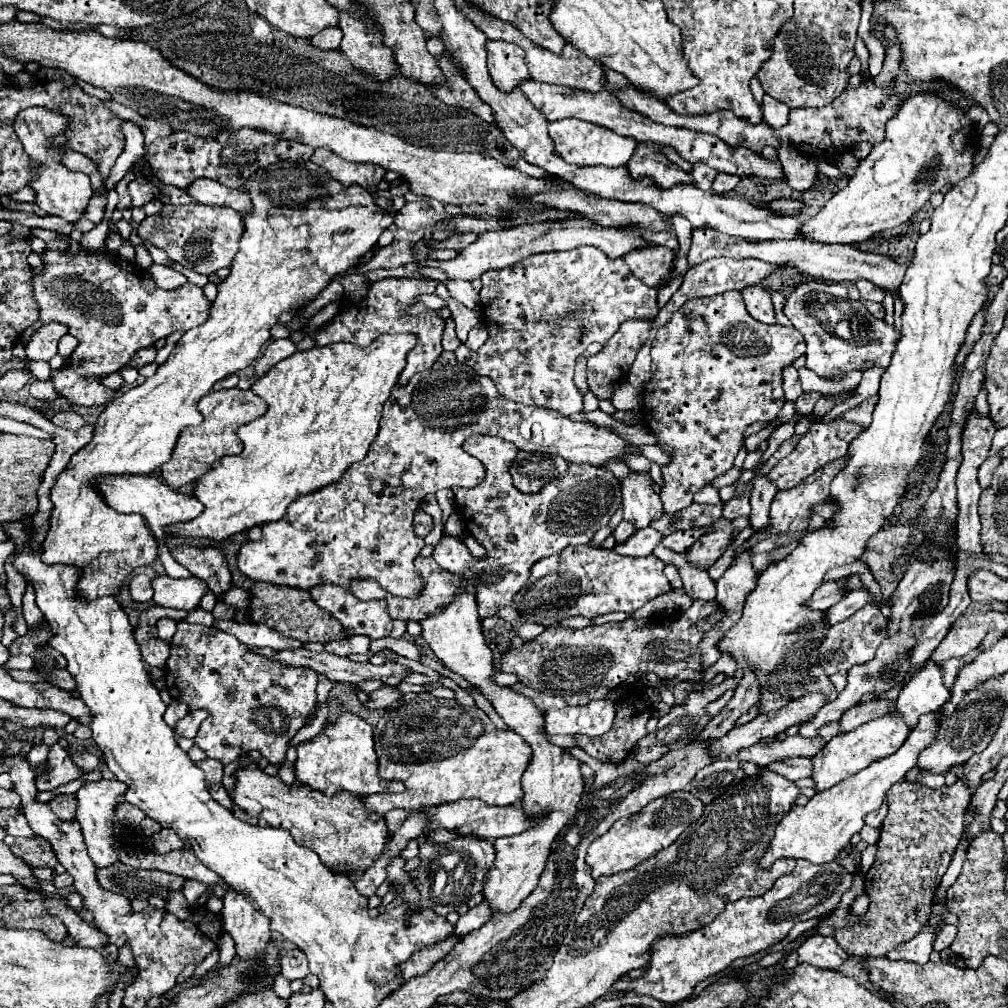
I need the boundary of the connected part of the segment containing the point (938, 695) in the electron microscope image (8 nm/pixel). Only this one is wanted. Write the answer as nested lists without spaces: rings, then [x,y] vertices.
[[[929,660],[925,668],[917,670],[901,688],[897,710],[905,716],[907,726],[913,728],[921,714],[939,710],[949,696],[951,692],[941,678],[941,666]]]

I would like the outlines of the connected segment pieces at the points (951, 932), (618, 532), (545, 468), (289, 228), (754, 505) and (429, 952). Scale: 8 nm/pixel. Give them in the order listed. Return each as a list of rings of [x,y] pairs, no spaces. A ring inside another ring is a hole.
[[[944,924],[935,938],[934,950],[941,952],[951,945],[957,935],[957,927],[951,924]]]
[[[623,520],[623,522],[615,528],[613,536],[615,536],[615,540],[617,540],[617,542],[623,542],[623,540],[627,540],[633,532],[635,532],[635,526],[633,526],[631,522],[625,522],[625,520]]]
[[[517,452],[511,464],[511,476],[517,490],[525,494],[537,494],[545,484],[561,476],[565,468],[569,468],[569,462],[565,462],[561,456]]]
[[[279,162],[251,174],[241,190],[253,200],[253,210],[245,214],[245,232],[239,240],[239,250],[231,264],[231,274],[217,284],[217,298],[211,304],[209,320],[193,330],[187,330],[175,344],[175,350],[159,366],[155,376],[147,378],[141,386],[131,388],[127,394],[111,400],[101,412],[93,440],[71,456],[67,468],[57,476],[51,488],[51,528],[43,542],[43,560],[47,564],[75,564],[83,576],[79,580],[79,594],[93,600],[99,596],[113,596],[121,582],[139,566],[153,564],[157,560],[157,540],[139,514],[113,512],[95,486],[95,478],[107,474],[151,474],[163,462],[171,458],[179,432],[185,426],[197,426],[203,422],[197,410],[197,400],[211,392],[213,384],[245,366],[249,366],[271,340],[269,332],[279,322],[283,312],[293,308],[305,308],[311,300],[327,288],[335,274],[345,274],[351,266],[359,264],[359,258],[377,244],[377,204],[373,196],[361,186],[341,186],[329,180],[321,166],[315,162]]]
[[[761,476],[753,482],[749,520],[751,520],[751,528],[755,532],[759,532],[761,528],[765,528],[769,524],[769,504],[775,494],[777,494],[777,488],[765,476]]]
[[[449,934],[449,938],[445,938],[445,942],[419,950],[417,954],[413,954],[413,958],[409,958],[409,962],[405,962],[405,966],[401,966],[401,978],[405,978],[405,982],[407,982],[413,976],[421,976],[421,974],[429,972],[441,958],[445,958],[449,954],[449,948],[453,948],[459,940],[461,938],[455,938],[455,934]]]

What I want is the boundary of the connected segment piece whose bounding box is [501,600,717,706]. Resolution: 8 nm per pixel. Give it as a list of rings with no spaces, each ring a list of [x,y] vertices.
[[[695,600],[689,610],[677,612],[673,616],[675,622],[669,626],[651,626],[651,620],[607,622],[583,630],[551,626],[535,640],[507,650],[501,670],[515,674],[521,684],[533,690],[563,696],[569,706],[585,706],[591,700],[605,698],[607,692],[625,682],[629,674],[643,676],[653,672],[663,680],[671,680],[681,670],[701,670],[699,642],[703,634],[693,630],[693,624],[715,610],[717,604],[713,604],[713,600]]]

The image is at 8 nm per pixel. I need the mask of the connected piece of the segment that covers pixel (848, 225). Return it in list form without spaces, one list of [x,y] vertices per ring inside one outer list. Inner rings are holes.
[[[917,94],[913,98],[907,98],[897,110],[895,118],[887,122],[885,138],[873,144],[867,158],[859,160],[855,174],[849,178],[849,184],[843,190],[839,190],[817,216],[805,222],[801,226],[801,232],[813,242],[853,244],[867,240],[879,232],[891,230],[907,222],[915,212],[919,212],[923,204],[929,202],[929,196],[933,192],[939,192],[945,184],[957,184],[961,178],[969,176],[973,170],[975,148],[977,148],[977,130],[971,126],[969,134],[969,118],[961,110],[929,94]],[[929,138],[939,138],[939,148]]]

